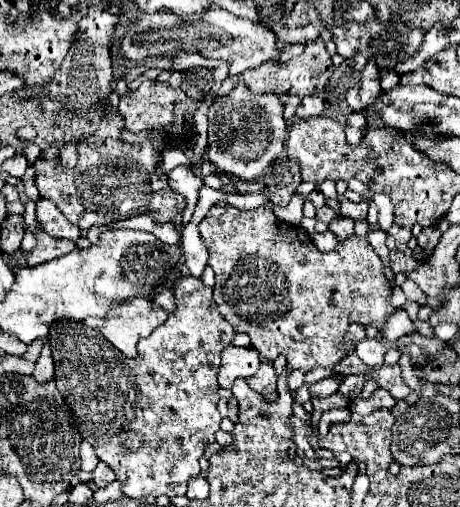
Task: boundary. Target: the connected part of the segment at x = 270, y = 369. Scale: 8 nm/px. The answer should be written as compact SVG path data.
M264 362L260 366L260 370L250 380L246 380L246 382L248 382L248 386L252 390L262 394L270 402L276 400L276 372L274 372L274 366L270 362Z

